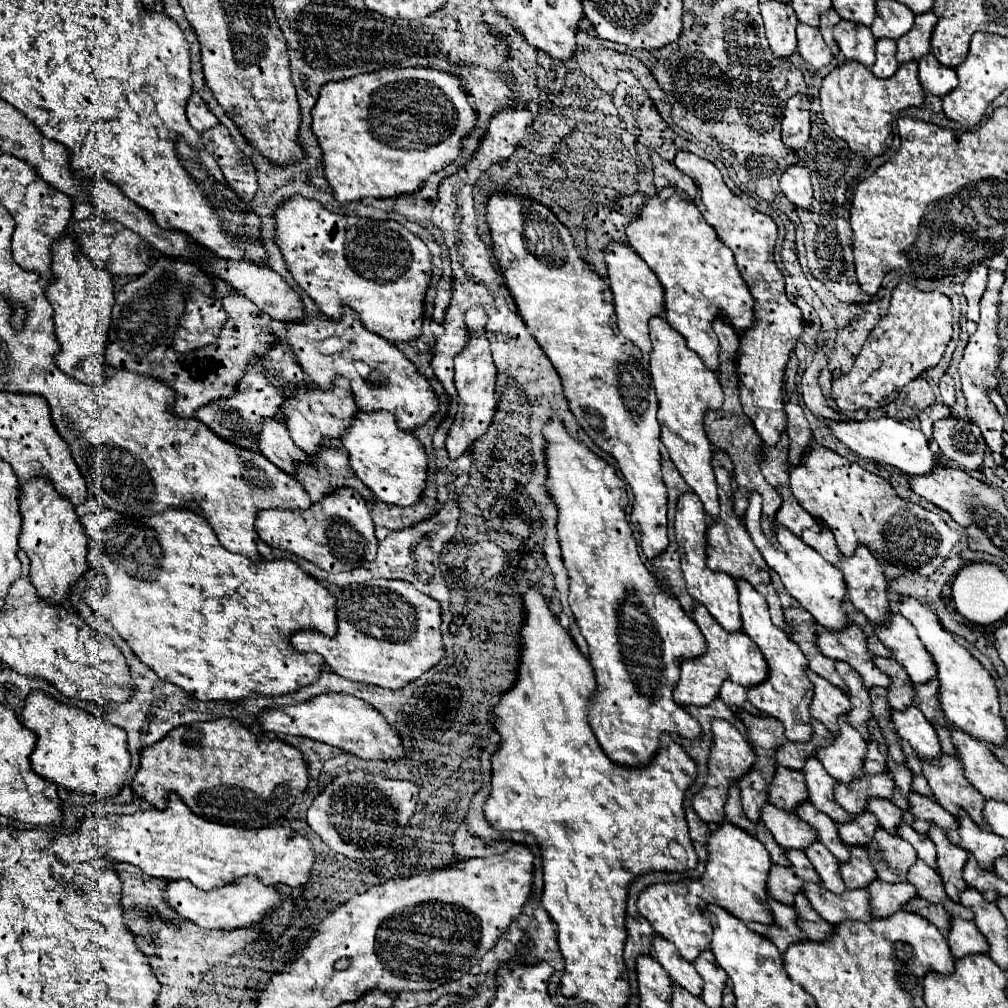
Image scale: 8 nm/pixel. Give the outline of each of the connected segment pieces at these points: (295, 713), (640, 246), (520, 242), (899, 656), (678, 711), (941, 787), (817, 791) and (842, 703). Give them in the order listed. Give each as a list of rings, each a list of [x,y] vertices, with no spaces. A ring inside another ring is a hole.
[[[326,693],[300,705],[286,705],[280,709],[270,709],[260,715],[258,723],[268,733],[308,737],[308,739],[338,747],[360,759],[396,761],[404,757],[404,745],[400,741],[400,733],[394,727],[390,727],[386,719],[370,703],[352,695]]]
[[[666,187],[658,191],[652,199],[648,199],[642,207],[642,215],[632,221],[626,229],[628,235],[628,245],[648,263],[648,267],[656,273],[664,287],[664,305],[666,305],[666,321],[670,323],[672,329],[676,329],[684,339],[686,345],[698,353],[704,361],[704,365],[710,371],[716,371],[720,361],[718,361],[718,337],[712,329],[714,319],[724,319],[734,327],[734,331],[740,335],[746,331],[746,327],[754,325],[754,303],[752,295],[748,291],[748,285],[744,283],[730,247],[726,247],[722,241],[718,241],[718,235],[714,229],[704,221],[702,213],[696,209],[694,203],[688,203],[684,193],[676,187]]]
[[[494,193],[488,199],[486,219],[492,231],[494,253],[500,263],[500,269],[506,277],[506,287],[510,289],[514,303],[518,307],[520,317],[524,319],[526,327],[532,331],[534,339],[552,361],[554,369],[558,371],[564,387],[564,395],[568,399],[570,411],[574,413],[578,425],[590,435],[590,439],[612,455],[634,491],[634,505],[630,513],[630,521],[640,529],[642,535],[642,549],[646,559],[654,559],[668,547],[666,535],[666,505],[668,505],[668,491],[662,481],[660,471],[660,425],[656,419],[658,399],[652,387],[652,377],[648,369],[648,361],[632,341],[620,335],[616,327],[614,315],[614,299],[610,287],[602,277],[598,277],[576,253],[572,237],[568,229],[556,219],[556,215],[526,197],[512,197],[512,195],[498,195]]]
[[[892,613],[890,625],[876,627],[876,635],[892,651],[894,659],[906,669],[912,683],[936,679],[934,659],[930,659],[930,653],[926,653],[926,647],[910,621]]]
[[[560,419],[544,425],[544,435],[548,443],[546,487],[558,507],[558,539],[570,575],[568,601],[580,633],[588,643],[590,663],[596,675],[596,701],[590,709],[590,725],[610,761],[622,767],[648,765],[658,751],[658,737],[662,733],[682,739],[698,739],[702,735],[700,723],[674,703],[672,691],[680,679],[680,663],[700,657],[706,651],[706,641],[672,593],[644,567],[624,513],[628,503],[626,483],[616,475],[614,467],[594,455],[584,443],[570,437]]]
[[[942,755],[940,765],[922,761],[922,769],[936,801],[948,813],[954,817],[958,817],[958,813],[966,813],[972,821],[978,821],[982,827],[986,827],[982,817],[982,805],[986,799],[970,785],[970,781],[966,781],[962,761],[958,761],[958,757]]]
[[[810,757],[802,769],[804,777],[806,777],[806,785],[808,785],[808,793],[810,793],[810,803],[814,803],[814,807],[822,813],[826,813],[828,817],[834,819],[836,825],[842,825],[842,821],[850,821],[850,813],[846,813],[834,797],[834,785],[836,781],[824,771],[822,763],[816,757]]]
[[[808,669],[808,679],[814,685],[814,699],[810,705],[810,713],[814,719],[822,721],[826,729],[834,735],[838,733],[838,719],[850,713],[850,699],[844,695],[842,689],[830,685],[830,681],[818,677],[814,671]]]

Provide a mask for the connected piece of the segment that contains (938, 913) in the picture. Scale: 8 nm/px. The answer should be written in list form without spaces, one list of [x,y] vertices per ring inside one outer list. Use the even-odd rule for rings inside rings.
[[[916,897],[910,901],[910,905],[904,905],[906,911],[912,911],[912,913],[918,913],[920,917],[928,919],[932,925],[938,927],[938,931],[946,937],[948,929],[950,929],[950,915],[946,913],[946,909],[942,905],[932,905],[928,903],[926,899],[922,897]]]

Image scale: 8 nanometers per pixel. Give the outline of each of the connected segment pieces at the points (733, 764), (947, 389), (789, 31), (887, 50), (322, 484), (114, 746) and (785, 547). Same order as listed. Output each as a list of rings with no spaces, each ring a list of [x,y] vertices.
[[[714,719],[712,731],[714,731],[714,747],[712,747],[712,755],[710,755],[710,763],[708,763],[708,771],[710,771],[708,781],[706,781],[706,787],[694,797],[692,805],[704,823],[720,825],[726,821],[726,817],[724,817],[724,803],[726,801],[724,799],[728,797],[730,783],[740,781],[748,773],[748,769],[756,761],[756,755],[754,755],[754,749],[750,747],[750,741],[746,737],[742,737],[734,725],[730,725],[722,719]]]
[[[948,373],[940,379],[940,399],[942,399],[942,403],[946,403],[948,407],[952,407],[952,405],[954,405],[954,401],[956,401],[954,381],[952,381],[952,377],[950,377]]]
[[[780,1],[760,3],[760,11],[764,17],[766,39],[768,45],[778,59],[786,59],[796,51],[796,13],[790,5]]]
[[[878,39],[878,43],[876,43],[876,63],[872,67],[872,73],[880,79],[888,79],[896,73],[896,69],[898,69],[896,41]]]
[[[324,445],[322,453],[312,457],[310,463],[296,465],[296,475],[312,503],[318,503],[324,495],[330,495],[340,487],[352,487],[360,491],[368,503],[376,503],[376,497],[362,485],[362,481],[358,481],[358,477],[354,477],[346,449],[342,451],[338,447]]]
[[[32,691],[26,697],[22,725],[36,735],[36,749],[30,757],[36,775],[76,793],[110,797],[120,793],[126,781],[126,773],[132,765],[126,733],[120,727],[102,723],[82,709],[62,705],[42,691]]]
[[[752,493],[744,525],[746,525],[754,545],[766,559],[768,567],[780,575],[786,591],[806,611],[812,613],[812,617],[816,619],[818,625],[826,627],[828,631],[842,631],[842,629],[850,627],[850,617],[846,617],[846,613],[842,609],[842,601],[846,599],[846,583],[844,583],[842,571],[838,571],[838,567],[830,565],[826,559],[822,559],[818,553],[814,553],[814,549],[810,549],[800,537],[796,537],[794,533],[790,533],[784,527],[776,529],[776,543],[768,541],[762,533],[760,517],[762,517],[762,497],[758,497],[758,493]]]

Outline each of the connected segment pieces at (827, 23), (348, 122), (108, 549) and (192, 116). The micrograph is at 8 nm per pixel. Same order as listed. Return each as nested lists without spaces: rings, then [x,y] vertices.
[[[828,9],[826,13],[822,13],[822,17],[820,17],[820,27],[818,27],[820,33],[822,33],[822,37],[824,37],[824,41],[826,41],[828,47],[832,49],[832,55],[834,55],[834,57],[840,53],[840,49],[838,49],[834,37],[832,37],[832,27],[834,27],[838,21],[840,21],[838,13],[836,13],[834,9]]]
[[[430,67],[380,69],[346,81],[328,83],[320,89],[312,119],[312,131],[324,153],[326,179],[330,179],[334,197],[340,203],[360,201],[364,197],[414,193],[428,175],[454,163],[462,149],[462,141],[476,125],[476,113],[470,107],[458,77]]]
[[[104,509],[100,513],[90,513],[86,517],[80,519],[86,537],[88,537],[88,559],[92,569],[96,571],[96,565],[102,567],[104,577],[106,577],[106,591],[96,591],[96,587],[88,589],[84,593],[84,599],[90,603],[90,607],[94,609],[94,613],[100,619],[106,619],[112,623],[112,627],[118,631],[118,635],[130,645],[130,649],[134,651],[134,655],[148,665],[158,677],[162,677],[164,681],[178,685],[180,689],[184,689],[186,693],[190,693],[192,697],[196,697],[198,701],[244,701],[248,699],[252,693],[258,695],[266,695],[266,697],[276,697],[276,695],[288,695],[288,693],[296,693],[298,689],[318,681],[318,673],[322,673],[324,661],[320,655],[304,655],[300,651],[296,651],[290,645],[290,637],[302,629],[314,629],[320,631],[322,635],[332,637],[338,631],[338,621],[336,621],[336,599],[328,593],[328,589],[324,585],[320,585],[316,579],[312,579],[306,571],[302,571],[296,563],[286,561],[286,559],[276,559],[276,561],[250,561],[248,557],[236,555],[226,551],[220,541],[216,539],[212,527],[208,525],[206,519],[202,519],[200,515],[196,515],[190,509],[168,509],[164,513],[158,513],[154,517],[150,517],[150,525],[148,527],[134,527],[134,521],[130,521],[128,517],[112,511],[112,509]]]
[[[192,93],[192,97],[188,99],[186,113],[188,113],[190,125],[192,125],[194,131],[198,131],[198,133],[204,133],[204,131],[208,131],[212,125],[218,123],[218,119],[210,113],[210,109],[208,109],[206,103],[202,101],[202,97],[198,97],[198,93]]]

